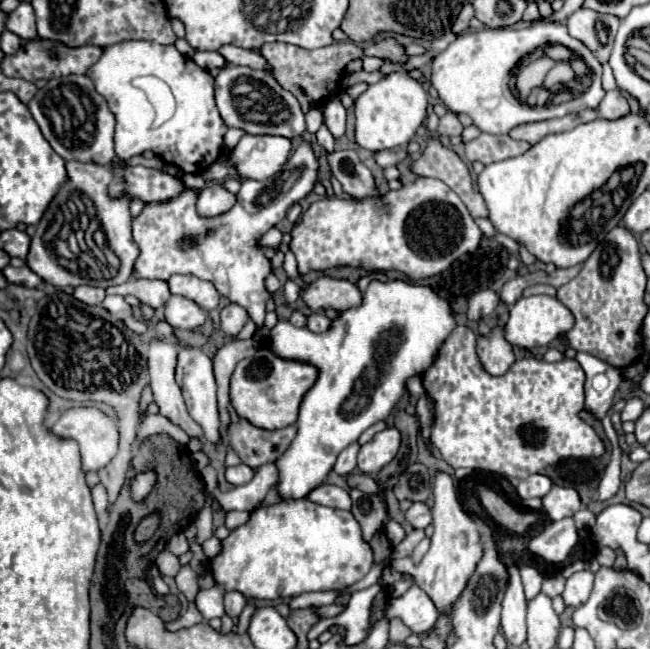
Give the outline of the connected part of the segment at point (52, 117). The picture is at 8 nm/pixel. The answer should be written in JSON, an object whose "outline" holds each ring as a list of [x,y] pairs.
{"outline":[[[67,75],[47,81],[43,89],[35,93],[27,103],[33,119],[37,121],[43,137],[65,161],[109,165],[115,157],[113,129],[115,117],[109,111],[105,99],[95,91],[95,85],[85,75]]]}

